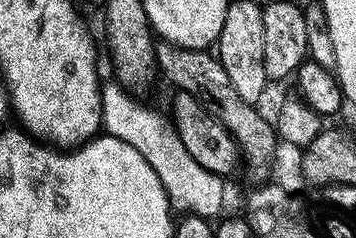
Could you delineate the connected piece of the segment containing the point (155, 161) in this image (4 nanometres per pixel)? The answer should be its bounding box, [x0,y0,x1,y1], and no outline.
[101,82,225,220]

